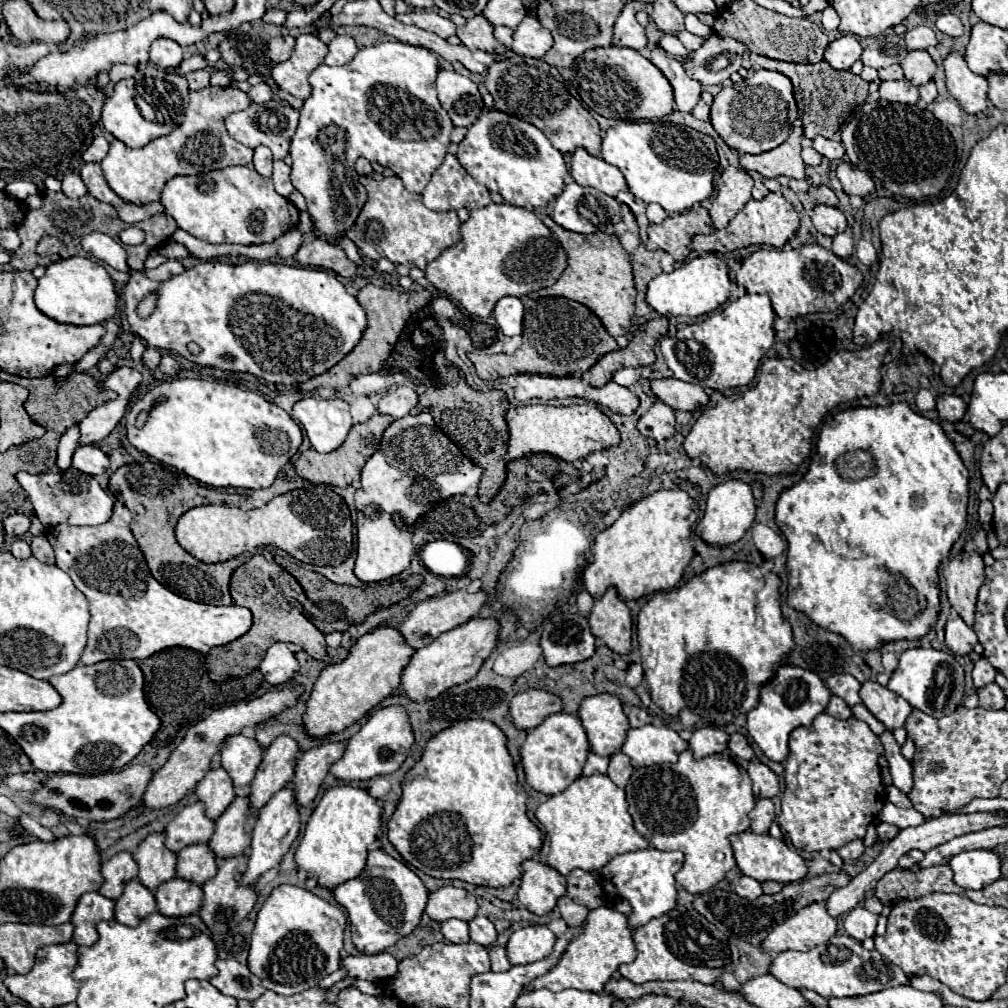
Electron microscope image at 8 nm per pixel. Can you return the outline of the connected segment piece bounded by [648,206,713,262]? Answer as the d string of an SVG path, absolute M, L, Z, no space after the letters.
M698 206L698 209L668 216L662 224L650 224L648 240L656 246L656 250L666 250L676 262L684 262L690 254L690 240L694 234L692 226L699 227L696 232L712 232L713 225L707 209Z

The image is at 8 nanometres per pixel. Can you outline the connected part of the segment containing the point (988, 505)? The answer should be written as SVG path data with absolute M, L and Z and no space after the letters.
M982 500L980 502L978 520L980 520L980 524L990 524L992 522L992 502L990 500Z

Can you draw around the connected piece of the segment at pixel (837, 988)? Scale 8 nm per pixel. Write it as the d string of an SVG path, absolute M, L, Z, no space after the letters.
M834 936L828 944L816 946L808 952L786 950L774 956L770 964L770 974L796 990L814 990L816 994L828 998L844 998L844 996L862 996L872 994L884 988L908 984L908 976L894 964L888 964L882 954L876 950L866 950L862 944L850 936Z

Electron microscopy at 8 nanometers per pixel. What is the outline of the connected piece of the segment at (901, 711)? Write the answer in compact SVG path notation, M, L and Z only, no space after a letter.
M868 680L862 684L860 698L862 698L862 704L874 714L874 718L880 720L890 732L894 732L896 728L902 728L908 714L912 712L912 706L904 698L892 694L886 686L880 686L874 680Z

